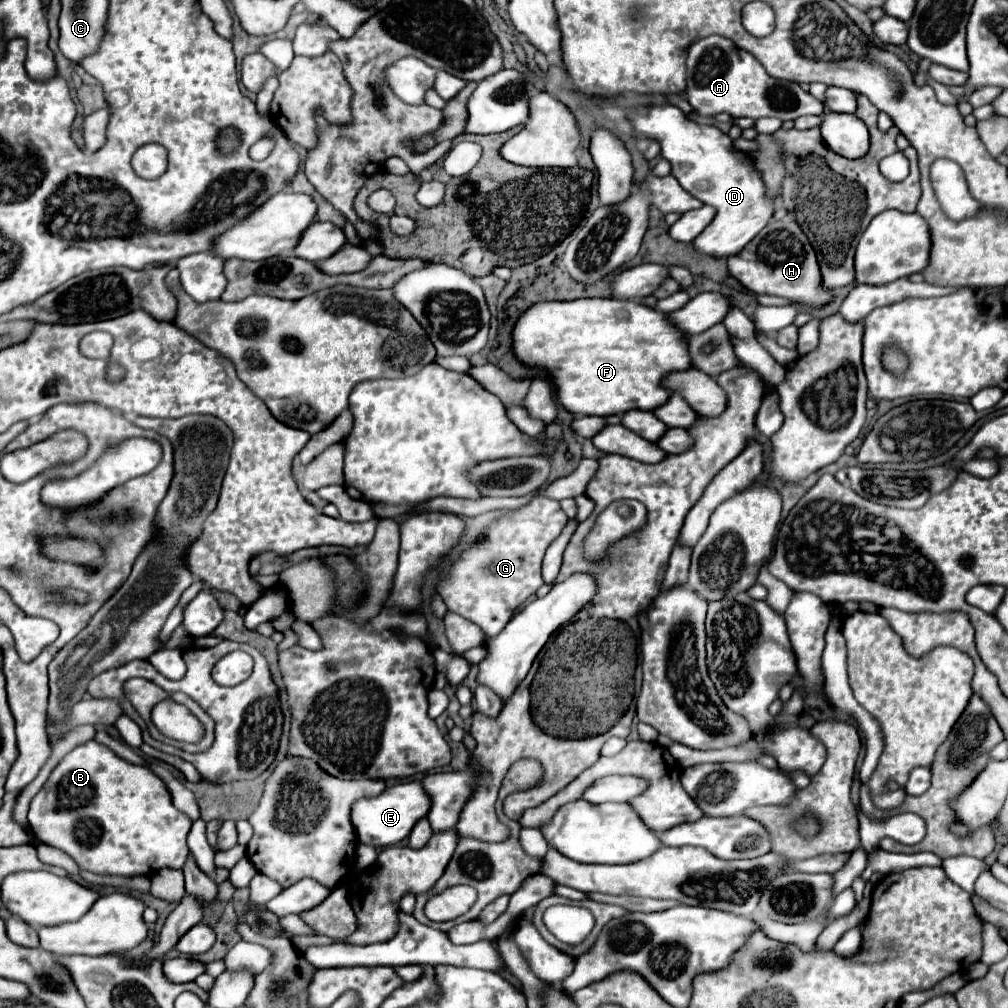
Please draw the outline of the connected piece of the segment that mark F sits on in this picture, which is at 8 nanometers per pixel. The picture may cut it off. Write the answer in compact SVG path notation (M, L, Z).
M578 298L570 302L538 302L518 318L512 338L518 360L546 368L556 384L560 404L578 416L624 414L632 408L656 410L672 396L672 392L662 386L662 380L670 372L692 368L688 336L664 312L634 300Z

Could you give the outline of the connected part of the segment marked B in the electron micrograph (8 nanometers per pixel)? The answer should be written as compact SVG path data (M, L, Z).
M96 740L76 746L60 760L44 788L34 796L28 812L28 822L40 842L66 852L76 860L82 870L94 874L130 878L150 876L162 868L182 868L186 856L190 854L186 846L186 836L192 822L172 804L172 796L162 778L146 766L136 766L118 758L108 746L102 746Z

